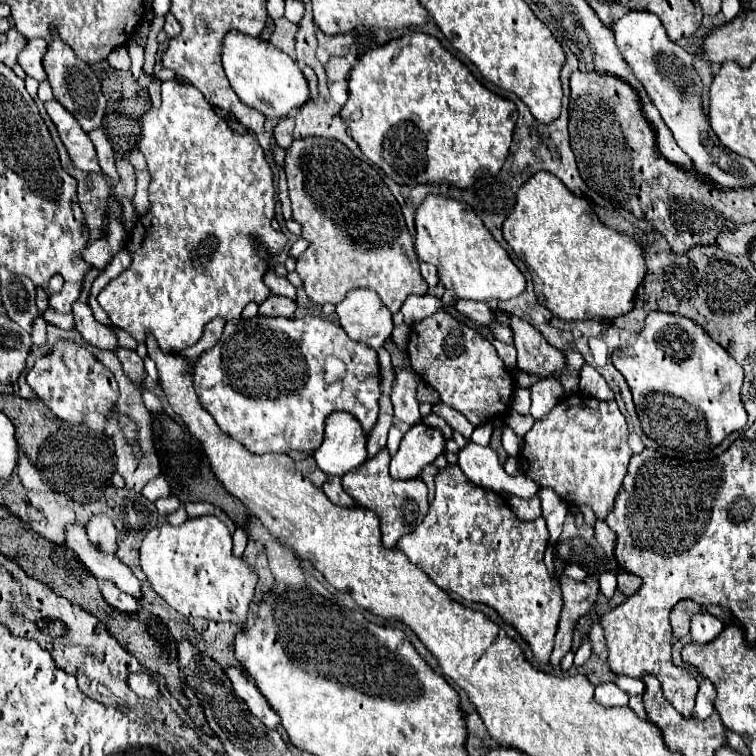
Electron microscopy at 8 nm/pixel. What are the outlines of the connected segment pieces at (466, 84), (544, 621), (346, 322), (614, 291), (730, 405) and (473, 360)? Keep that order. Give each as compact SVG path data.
M411 32L411 34L405 34L401 38L395 38L379 48L373 48L371 52L365 52L357 64L351 68L349 72L349 100L345 102L345 106L341 108L341 118L343 122L347 124L349 128L349 134L351 138L359 144L361 152L373 162L377 164L393 182L405 186L415 186L415 184L423 184L423 182L449 182L449 184L455 184L459 188L469 188L473 186L473 182L481 176L495 176L505 158L507 158L507 152L509 152L509 146L511 146L511 140L513 140L513 128L515 128L515 120L517 120L517 110L515 110L515 104L511 100L505 100L497 94L493 94L491 90L487 90L483 84L479 84L475 80L475 76L469 72L469 68L457 60L455 56L451 56L437 38L429 36L429 34L423 34L423 32Z
M449 466L435 478L435 498L429 506L425 520L407 536L403 536L397 548L409 556L409 562L427 572L427 576L443 590L455 592L469 602L481 602L491 606L507 624L511 624L519 636L531 646L533 654L541 662L549 662L553 650L553 638L561 616L561 584L553 580L543 564L543 552L547 548L547 526L543 518L533 522L519 520L507 506L507 500L497 492L487 492L463 476L459 466Z
M365 288L351 290L345 300L337 304L337 316L351 340L363 342L375 350L385 344L393 330L391 312L375 292Z
M537 172L519 188L517 204L501 230L513 252L529 266L537 300L555 316L561 316L561 320L611 322L617 316L631 312L637 286L645 278L645 260L639 244L633 238L601 224L591 204L569 192L553 174Z
M657 310L649 312L637 338L629 346L613 350L611 360L631 388L643 434L663 448L679 450L685 454L709 452L719 446L731 432L743 430L747 424L747 412L739 398L743 368L699 324L691 322L689 318Z
M437 312L411 326L407 344L411 368L421 380L431 384L441 400L459 410L473 426L489 422L489 416L501 416L511 406L513 378L503 360L499 360L495 346L477 330L459 322L447 312Z

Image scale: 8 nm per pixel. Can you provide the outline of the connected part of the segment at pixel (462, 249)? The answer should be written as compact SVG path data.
M427 196L423 204L415 212L415 252L421 262L429 262L439 270L439 278L447 290L453 290L455 298L465 300L511 300L525 290L525 276L521 270L511 262L509 254L503 246L495 242L491 232L485 228L481 218L463 202L443 196Z

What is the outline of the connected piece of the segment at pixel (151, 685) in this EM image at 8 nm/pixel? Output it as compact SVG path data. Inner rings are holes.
M143 672L127 676L127 682L129 682L129 688L131 688L137 696L141 696L141 698L157 698L157 696L159 696L157 684L155 684L147 674L143 674Z

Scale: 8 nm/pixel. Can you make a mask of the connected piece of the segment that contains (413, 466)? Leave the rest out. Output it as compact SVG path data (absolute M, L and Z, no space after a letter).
M415 424L403 436L397 454L391 458L391 476L399 480L421 478L423 468L445 454L445 436L439 428Z

